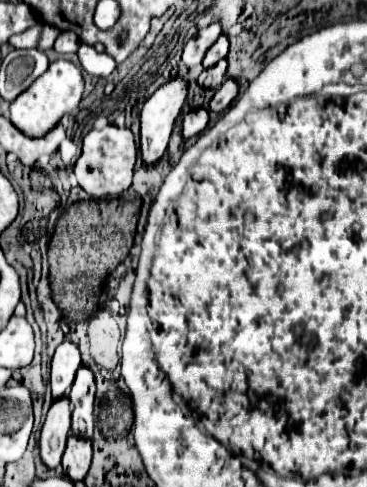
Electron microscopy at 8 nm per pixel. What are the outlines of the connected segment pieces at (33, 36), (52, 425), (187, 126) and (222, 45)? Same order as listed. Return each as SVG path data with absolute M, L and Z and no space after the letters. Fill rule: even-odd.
M38 23L22 33L13 35L7 43L15 49L19 49L19 47L37 47L37 39L40 39L42 29L43 24Z
M59 397L49 407L45 425L41 429L41 439L39 439L41 459L49 469L57 469L61 465L61 457L63 457L65 441L69 433L71 433L69 397Z
M195 109L185 115L183 119L183 137L195 137L199 135L209 123L209 111L207 109Z
M221 35L221 37L209 47L209 51L207 51L205 59L203 59L203 67L207 69L207 67L215 65L219 59L227 57L227 51L229 51L229 39L227 39L227 35Z

